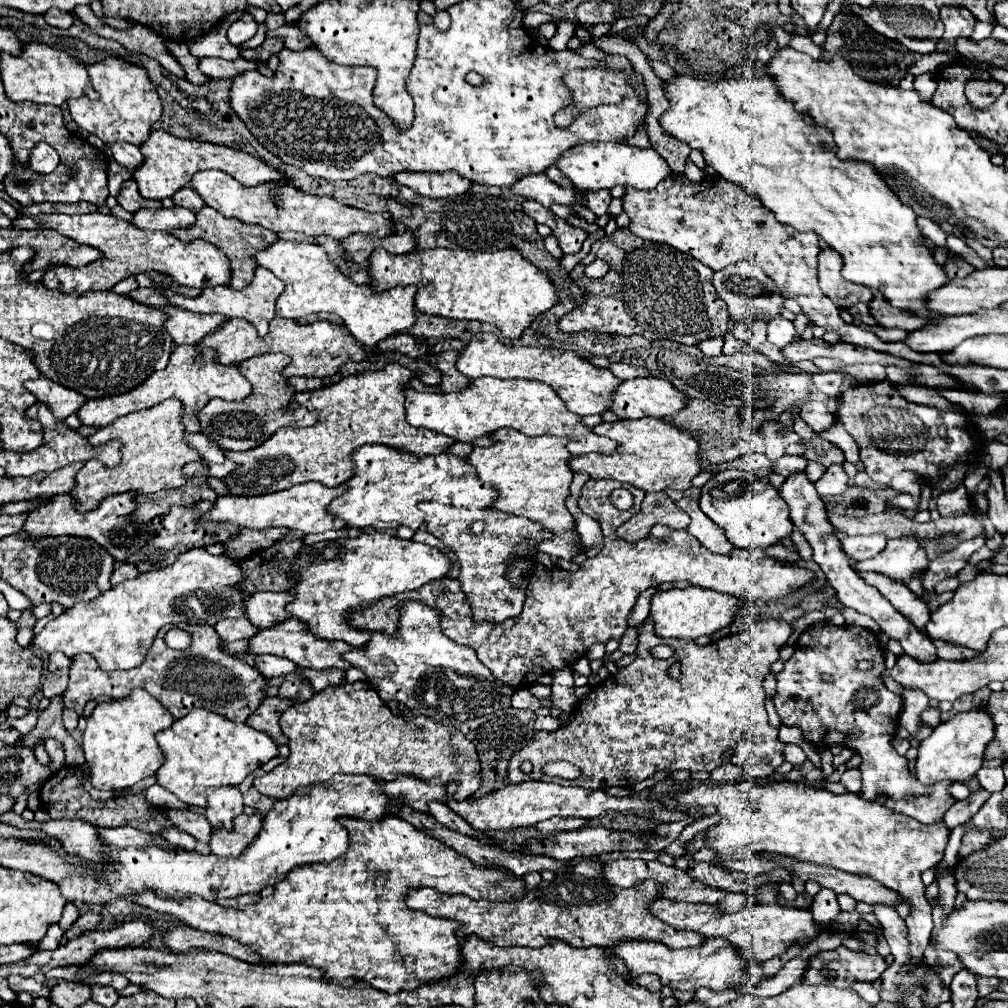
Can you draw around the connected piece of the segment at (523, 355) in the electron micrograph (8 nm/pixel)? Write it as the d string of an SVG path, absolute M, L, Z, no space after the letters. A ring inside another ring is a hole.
M477 332L471 342L459 352L457 356L457 370L467 378L479 376L497 376L497 378L525 378L525 380L539 380L549 384L557 396L565 402L567 410L579 416L585 414L601 414L611 404L611 392L619 378L615 378L605 368L591 366L585 358L577 356L575 352L567 350L549 350L549 348L525 348L525 346L505 346L497 340L495 334Z

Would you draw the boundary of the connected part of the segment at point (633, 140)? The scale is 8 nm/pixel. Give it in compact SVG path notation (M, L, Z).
M645 122L639 126L639 130L627 140L629 146L639 146L639 148L651 148L651 142L649 142L649 136L647 136L647 126Z

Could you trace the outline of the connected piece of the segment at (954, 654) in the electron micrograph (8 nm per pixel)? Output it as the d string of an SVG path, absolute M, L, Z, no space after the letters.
M933 640L933 644L937 644L937 648L939 648L939 658L947 658L947 660L967 660L967 658L977 656L975 650L951 646L951 644L941 642L941 640Z

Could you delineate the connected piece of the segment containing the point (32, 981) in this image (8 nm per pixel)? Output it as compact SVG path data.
M37 974L37 976L33 976L33 978L11 976L11 978L9 978L9 986L11 986L13 990L19 986L19 988L23 988L25 992L29 992L33 998L37 998L37 996L45 996L45 998L49 998L49 996L47 996L49 986L45 984L45 976L43 976L43 974Z

